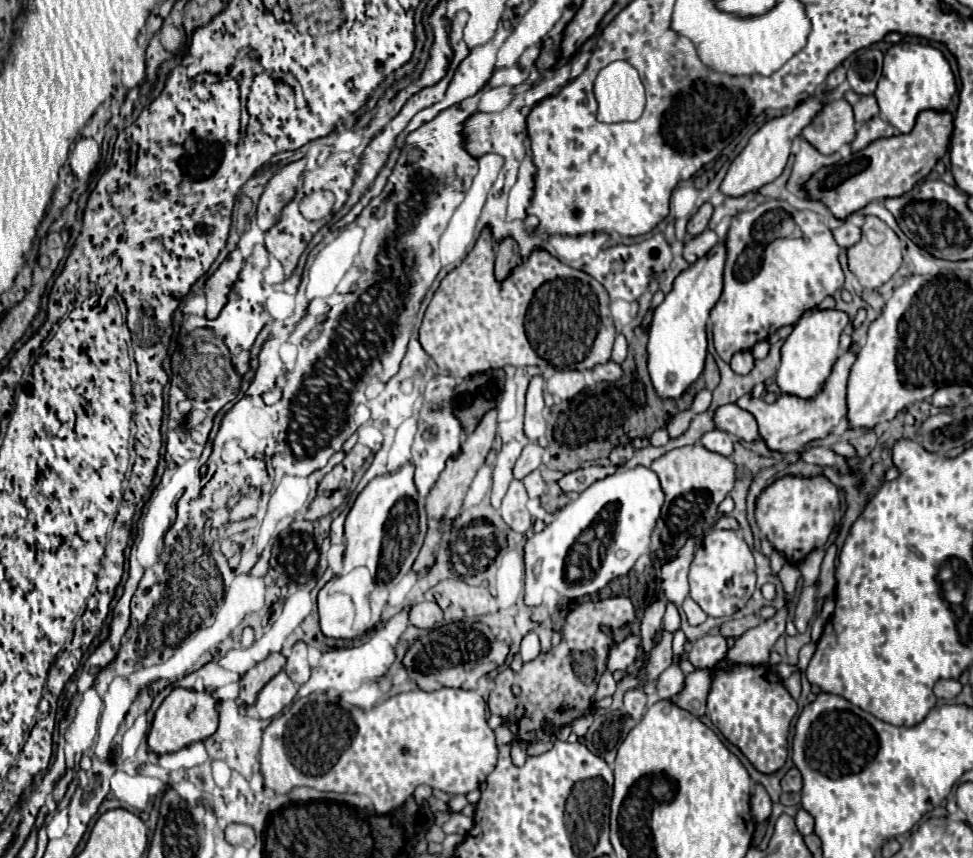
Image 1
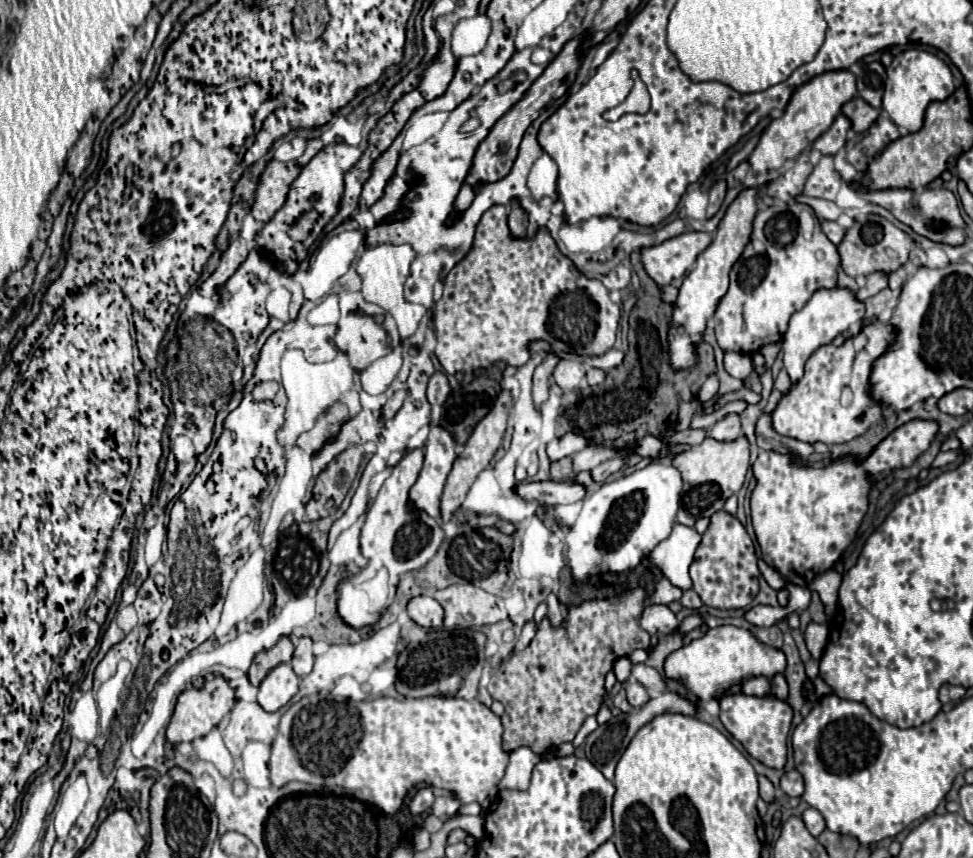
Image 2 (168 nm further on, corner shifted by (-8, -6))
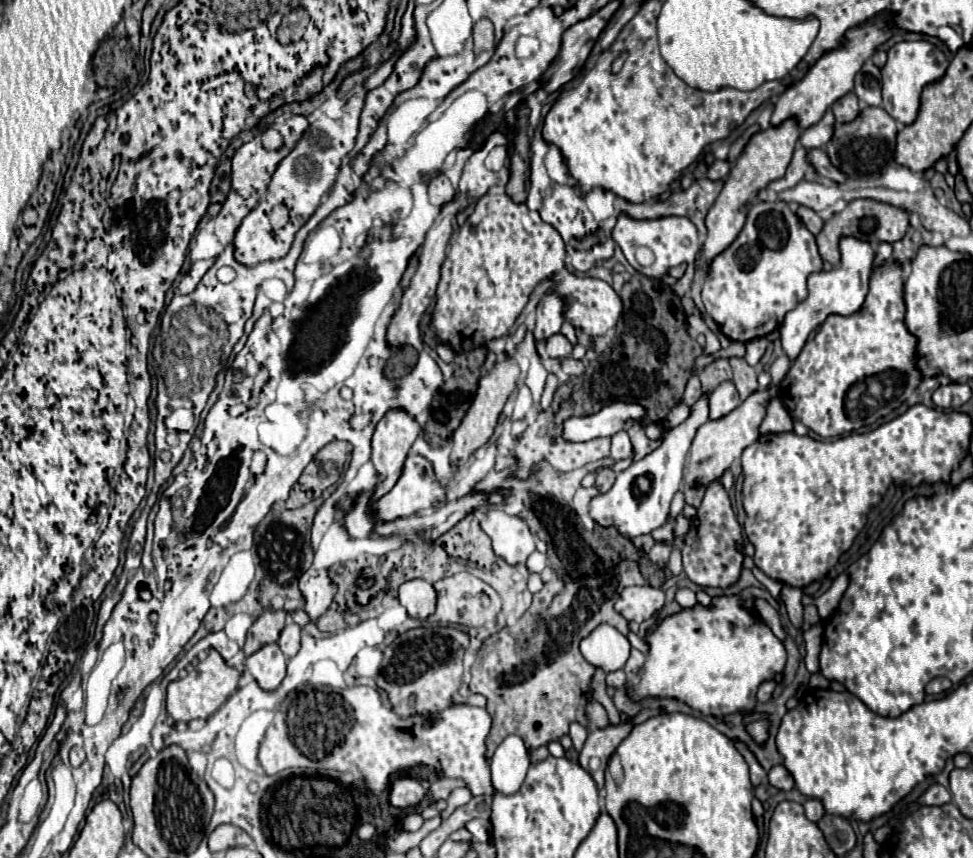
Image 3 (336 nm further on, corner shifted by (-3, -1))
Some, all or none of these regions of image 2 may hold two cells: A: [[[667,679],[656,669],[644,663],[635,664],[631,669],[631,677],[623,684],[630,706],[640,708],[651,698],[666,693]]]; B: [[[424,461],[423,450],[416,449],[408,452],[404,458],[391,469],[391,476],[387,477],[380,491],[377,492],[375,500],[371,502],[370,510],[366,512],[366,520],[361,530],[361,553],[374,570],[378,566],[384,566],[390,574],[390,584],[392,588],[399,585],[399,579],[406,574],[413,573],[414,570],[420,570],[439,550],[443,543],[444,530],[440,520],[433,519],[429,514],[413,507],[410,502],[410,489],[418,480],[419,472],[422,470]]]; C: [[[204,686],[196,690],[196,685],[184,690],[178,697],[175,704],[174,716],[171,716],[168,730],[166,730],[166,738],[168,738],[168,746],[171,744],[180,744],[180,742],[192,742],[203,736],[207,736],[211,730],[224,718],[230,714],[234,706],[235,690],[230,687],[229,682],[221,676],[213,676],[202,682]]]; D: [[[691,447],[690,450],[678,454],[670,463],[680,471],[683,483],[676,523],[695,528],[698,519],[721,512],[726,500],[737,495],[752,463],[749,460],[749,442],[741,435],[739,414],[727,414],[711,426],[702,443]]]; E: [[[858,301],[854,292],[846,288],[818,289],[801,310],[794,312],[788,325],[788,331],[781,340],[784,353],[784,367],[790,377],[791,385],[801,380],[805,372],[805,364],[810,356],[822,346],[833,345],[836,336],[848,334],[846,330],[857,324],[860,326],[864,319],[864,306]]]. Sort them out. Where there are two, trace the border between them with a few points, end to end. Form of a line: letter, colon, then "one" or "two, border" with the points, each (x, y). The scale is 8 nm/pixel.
A: two, border (630, 678), (635, 679), (652, 697)
B: one
C: one
D: two, border (741, 435), (735, 440), (726, 441), (707, 436)
E: one

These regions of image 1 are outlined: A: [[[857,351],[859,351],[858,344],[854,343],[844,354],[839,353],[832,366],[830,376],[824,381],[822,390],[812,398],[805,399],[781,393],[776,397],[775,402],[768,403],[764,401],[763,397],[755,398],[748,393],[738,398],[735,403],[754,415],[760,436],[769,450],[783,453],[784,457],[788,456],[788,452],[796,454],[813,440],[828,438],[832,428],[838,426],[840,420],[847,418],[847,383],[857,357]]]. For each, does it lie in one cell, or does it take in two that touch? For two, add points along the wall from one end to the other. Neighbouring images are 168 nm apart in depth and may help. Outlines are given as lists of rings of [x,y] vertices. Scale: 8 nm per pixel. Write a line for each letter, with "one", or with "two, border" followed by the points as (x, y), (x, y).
A: one

